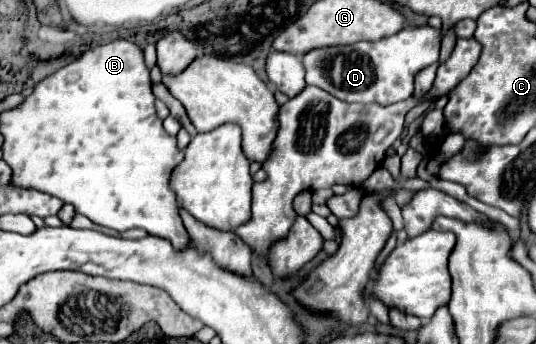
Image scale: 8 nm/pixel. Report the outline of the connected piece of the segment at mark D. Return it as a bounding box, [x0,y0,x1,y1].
[302,26,440,104]

